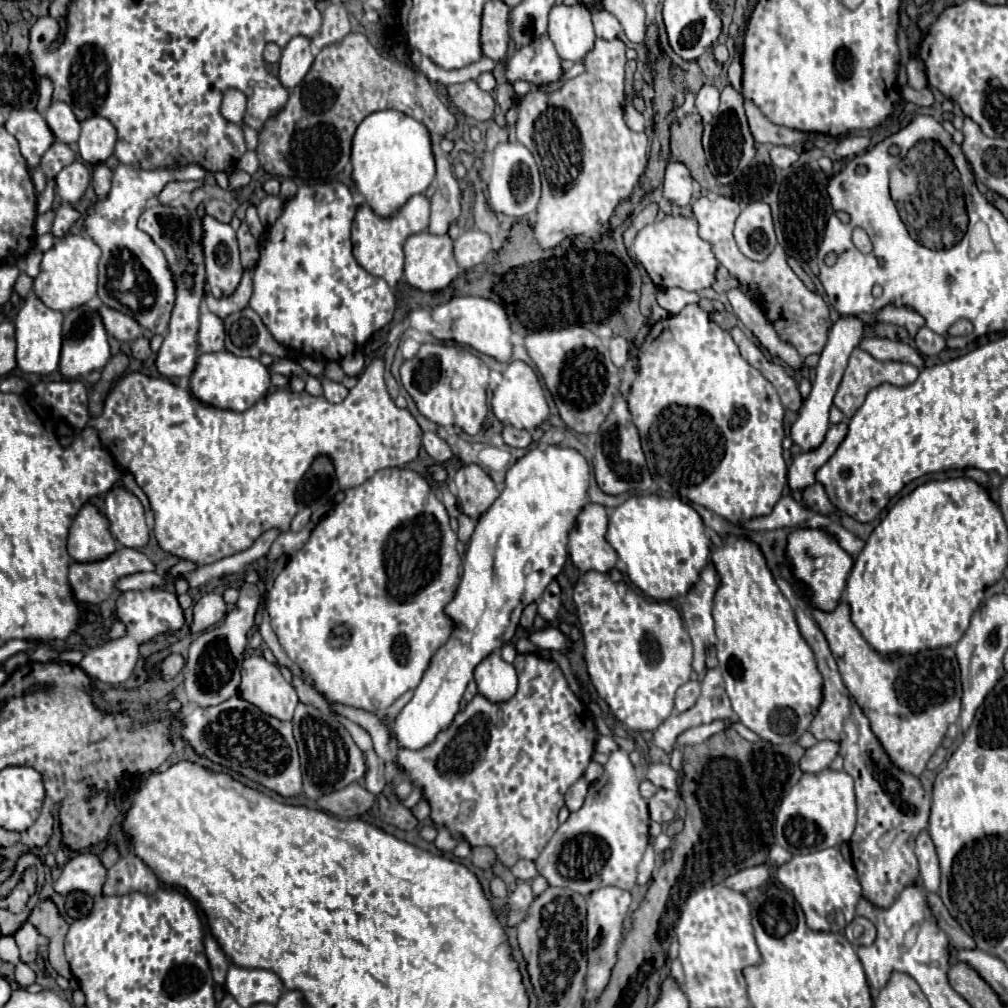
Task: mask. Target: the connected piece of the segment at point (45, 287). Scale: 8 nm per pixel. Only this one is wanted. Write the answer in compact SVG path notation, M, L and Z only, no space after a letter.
M67 234L61 240L55 240L53 248L43 252L41 270L35 278L33 292L37 294L37 298L41 298L41 302L45 302L45 306L59 312L67 312L67 310L87 304L97 294L99 258L101 258L101 248L91 238Z

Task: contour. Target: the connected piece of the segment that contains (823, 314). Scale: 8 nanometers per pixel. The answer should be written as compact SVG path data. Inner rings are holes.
M705 194L693 202L693 216L699 224L699 236L711 244L715 258L729 270L729 276L739 280L739 288L753 300L753 304L757 304L765 312L779 338L793 344L803 358L807 358L809 354L821 354L829 332L829 308L825 300L821 298L821 294L811 292L791 270L785 260L783 246L777 246L773 254L765 258L765 262L753 262L751 258L745 258L741 254L733 238L733 224L739 212L739 204L721 194Z

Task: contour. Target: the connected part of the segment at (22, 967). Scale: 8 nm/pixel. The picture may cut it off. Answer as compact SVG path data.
M17 962L15 964L17 966L17 970L15 970L15 980L19 982L19 986L29 986L29 984L33 984L35 982L35 972L27 966L27 964L23 964L23 962Z

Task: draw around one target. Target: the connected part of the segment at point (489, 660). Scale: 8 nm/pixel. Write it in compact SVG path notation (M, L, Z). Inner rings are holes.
M497 652L483 658L475 668L475 682L479 692L491 702L505 702L517 690L515 668L505 662Z

